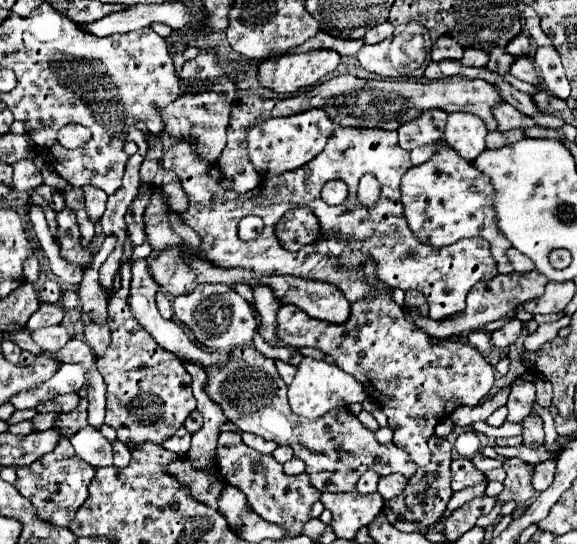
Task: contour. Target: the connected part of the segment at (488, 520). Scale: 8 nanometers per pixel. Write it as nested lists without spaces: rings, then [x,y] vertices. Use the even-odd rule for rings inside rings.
[[[497,502],[497,506],[495,506],[495,508],[493,508],[489,514],[481,516],[481,518],[477,520],[477,524],[475,524],[475,526],[479,526],[479,528],[489,528],[489,526],[493,526],[493,524],[495,524],[495,522],[501,518],[501,516],[499,516],[501,506],[503,506],[503,504],[499,504],[499,502]]]

